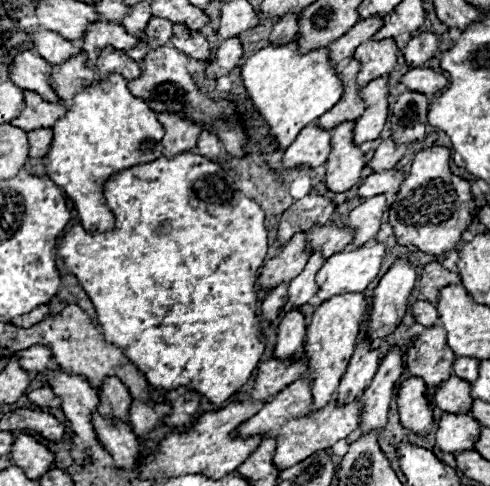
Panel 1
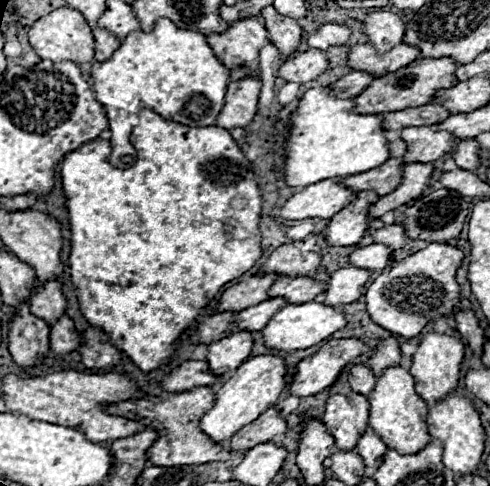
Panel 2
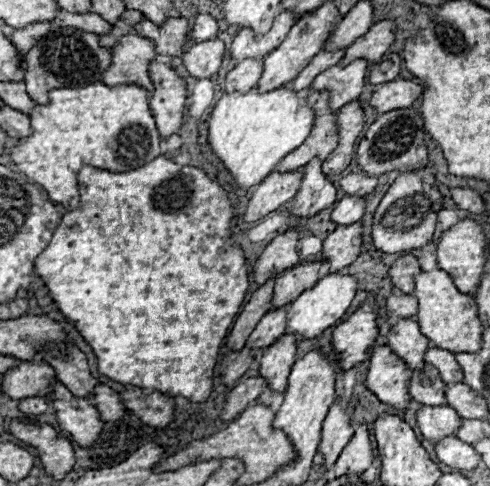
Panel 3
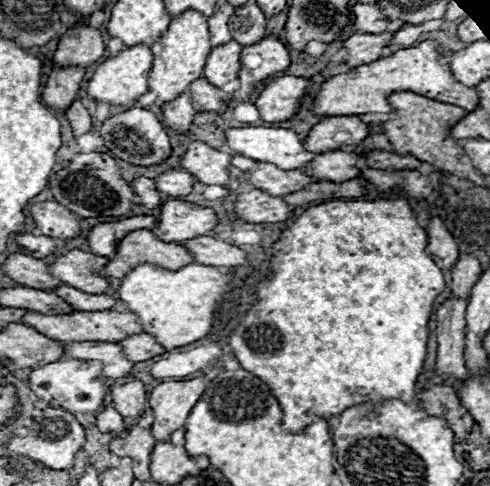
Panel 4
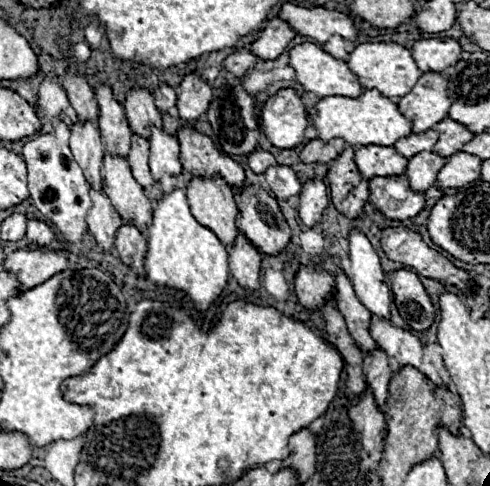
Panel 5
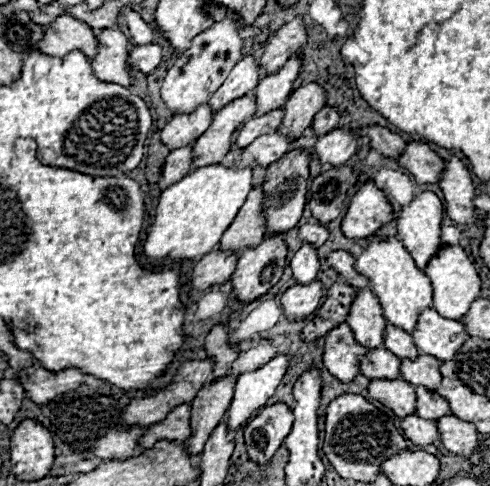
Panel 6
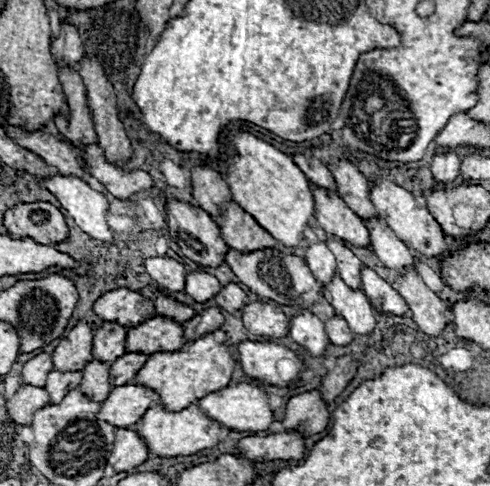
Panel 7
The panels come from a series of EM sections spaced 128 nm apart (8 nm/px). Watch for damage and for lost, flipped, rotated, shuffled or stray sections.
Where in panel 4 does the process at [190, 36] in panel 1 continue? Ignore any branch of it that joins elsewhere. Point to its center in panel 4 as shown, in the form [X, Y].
[136, 442]

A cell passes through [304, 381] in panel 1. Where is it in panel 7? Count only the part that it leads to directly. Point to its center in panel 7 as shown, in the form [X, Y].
[11, 74]

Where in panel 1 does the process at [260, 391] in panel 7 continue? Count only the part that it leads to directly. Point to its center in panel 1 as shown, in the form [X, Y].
[485, 272]

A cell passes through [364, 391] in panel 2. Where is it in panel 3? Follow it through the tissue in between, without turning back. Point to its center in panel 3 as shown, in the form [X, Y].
[406, 307]

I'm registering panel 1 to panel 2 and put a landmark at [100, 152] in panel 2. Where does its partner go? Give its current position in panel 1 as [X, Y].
[74, 231]

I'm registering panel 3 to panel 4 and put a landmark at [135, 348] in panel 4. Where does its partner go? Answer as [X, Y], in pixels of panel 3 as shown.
[230, 92]

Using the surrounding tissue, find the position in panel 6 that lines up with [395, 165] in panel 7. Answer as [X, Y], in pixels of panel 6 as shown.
[140, 111]

